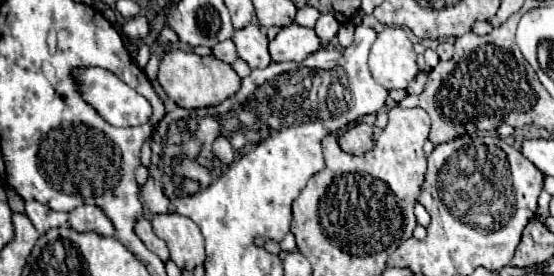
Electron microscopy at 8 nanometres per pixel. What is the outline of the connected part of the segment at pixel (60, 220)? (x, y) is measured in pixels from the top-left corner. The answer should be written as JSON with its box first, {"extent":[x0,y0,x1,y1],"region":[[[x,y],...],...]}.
{"extent":[26,200,68,234],"region":[[[30,200],[26,202],[26,216],[32,220],[34,228],[44,234],[46,230],[54,228],[54,226],[64,226],[68,224],[68,214],[66,212],[54,212],[50,210],[48,206],[36,202],[36,200]]]}

